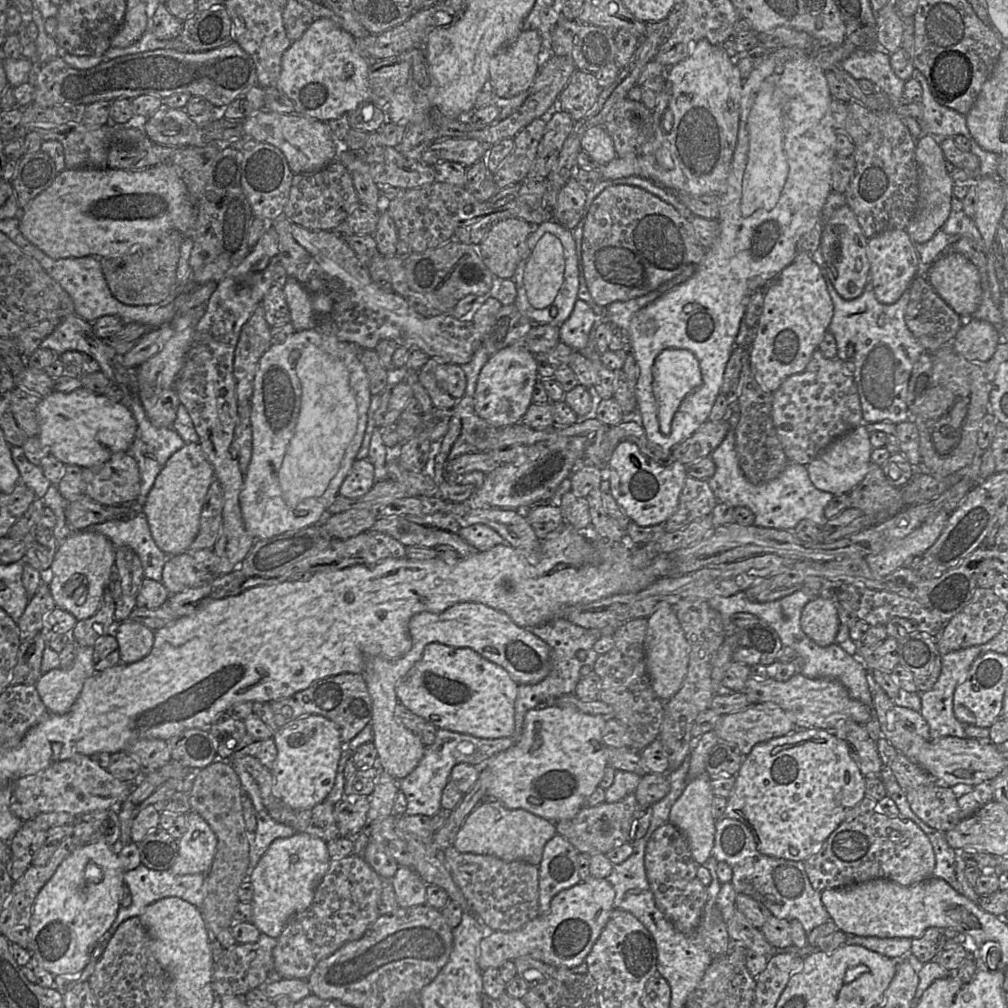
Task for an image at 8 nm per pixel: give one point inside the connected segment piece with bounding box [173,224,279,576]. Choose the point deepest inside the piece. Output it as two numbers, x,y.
205,386

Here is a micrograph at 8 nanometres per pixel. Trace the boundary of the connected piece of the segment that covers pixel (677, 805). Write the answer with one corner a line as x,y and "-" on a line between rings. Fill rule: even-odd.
702,774
691,780
686,785
681,796
671,807
669,822
680,830
687,839
693,859
703,865
711,857
714,845
715,822
712,814
712,803
714,794
711,789
711,777

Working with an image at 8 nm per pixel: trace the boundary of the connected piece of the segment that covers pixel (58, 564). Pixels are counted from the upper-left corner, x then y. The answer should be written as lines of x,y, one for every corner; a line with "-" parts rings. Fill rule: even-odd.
91,529
73,531
57,548
50,566
52,578
49,583
56,607
71,613
78,621
91,617
99,609
109,577
114,570
116,548
103,534

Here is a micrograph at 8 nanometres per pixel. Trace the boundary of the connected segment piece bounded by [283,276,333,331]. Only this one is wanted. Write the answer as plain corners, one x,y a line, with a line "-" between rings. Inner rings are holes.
288,276
283,291
295,331
316,328
318,318
326,316
333,308
333,302
329,296
309,293
293,277

